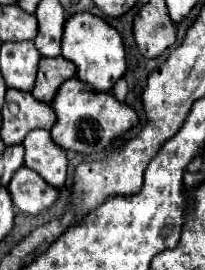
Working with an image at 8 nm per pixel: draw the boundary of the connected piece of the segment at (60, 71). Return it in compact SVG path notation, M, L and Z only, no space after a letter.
M40 58L38 80L32 90L32 96L36 96L40 102L50 104L60 84L72 76L76 76L76 66L72 66L72 62L68 62L66 58Z

